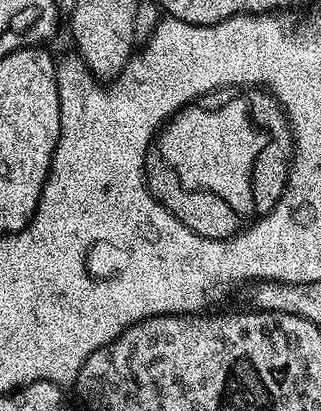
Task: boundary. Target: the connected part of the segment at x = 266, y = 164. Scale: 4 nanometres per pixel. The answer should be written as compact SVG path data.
M254 87L249 91L239 92L237 96L240 98L240 103L244 105L246 121L250 129L262 137L262 145L250 163L252 219L257 219L270 213L272 207L276 207L280 195L286 189L286 177L290 173L290 159L294 156L294 136L290 130L290 121L286 118L282 105L273 93Z

